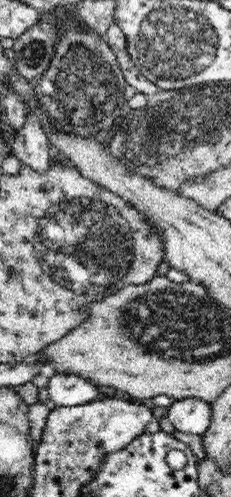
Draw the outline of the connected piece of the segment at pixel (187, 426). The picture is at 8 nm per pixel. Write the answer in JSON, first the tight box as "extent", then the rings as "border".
{"extent":[167,398,211,434],"border":[[[182,398],[168,408],[167,420],[178,432],[204,434],[211,423],[211,403],[200,398]]]}

